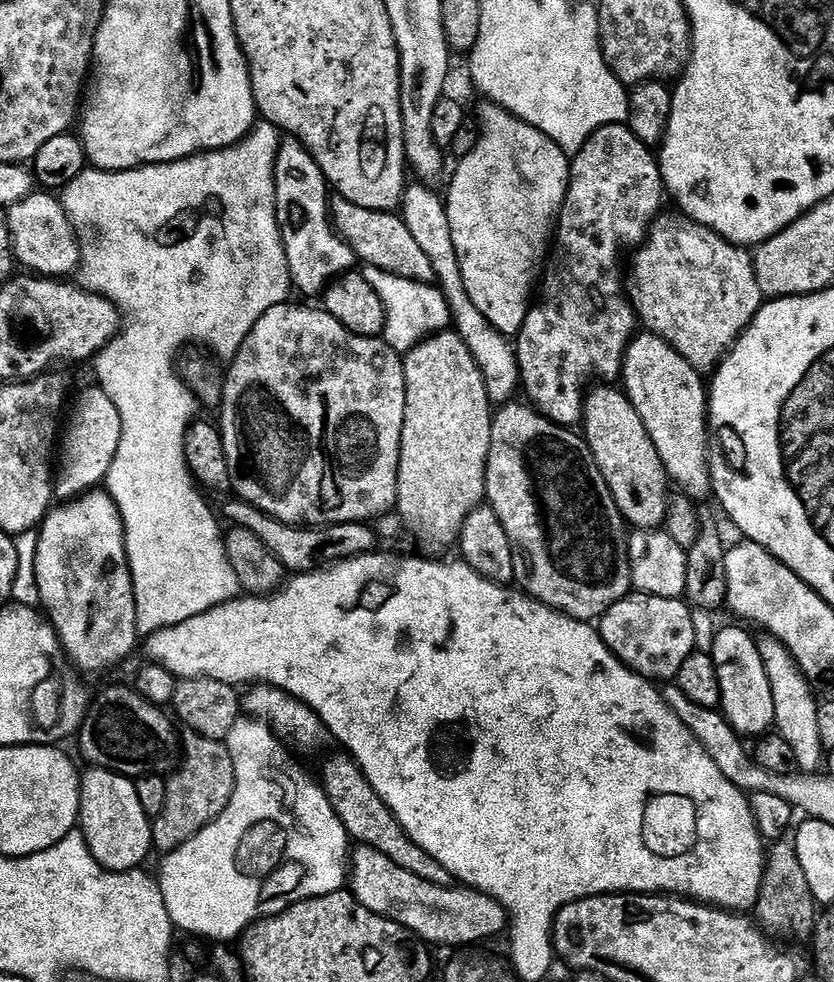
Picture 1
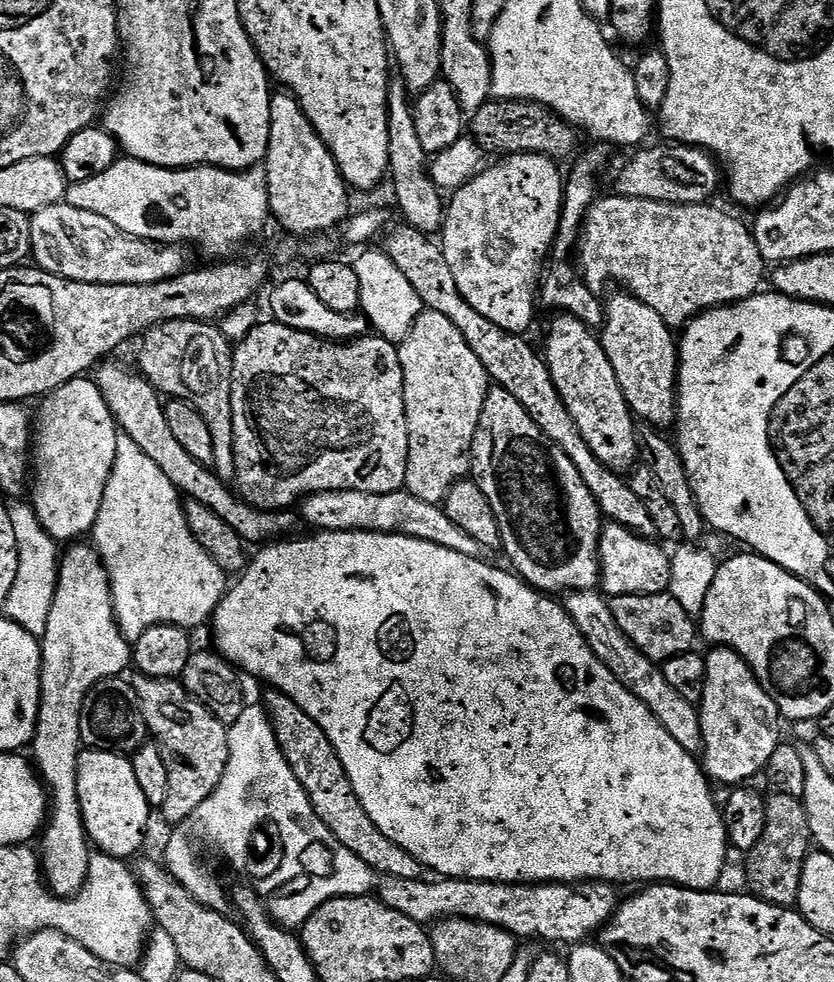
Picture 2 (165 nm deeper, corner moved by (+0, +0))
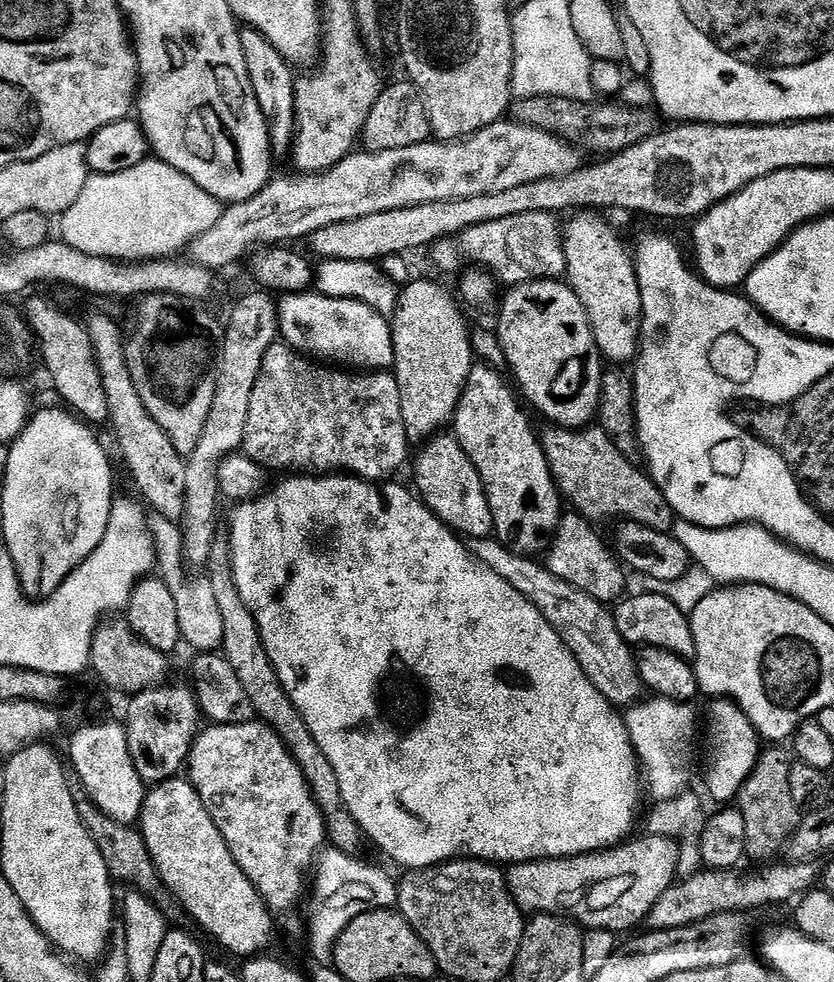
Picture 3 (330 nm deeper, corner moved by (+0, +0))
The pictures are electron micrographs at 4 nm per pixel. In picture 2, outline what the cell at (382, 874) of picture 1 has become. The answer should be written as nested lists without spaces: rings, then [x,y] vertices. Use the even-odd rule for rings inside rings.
[[[385,876],[378,884],[378,898],[386,906],[390,906],[390,910],[398,910],[398,914],[406,914],[406,918],[425,926],[433,922],[447,922],[453,918],[477,920],[483,924],[498,926],[521,941],[532,940],[537,936],[548,944],[568,944],[567,946],[587,941],[591,932],[593,935],[607,924],[618,907],[615,887],[597,881],[579,884],[491,884],[489,880],[447,878],[433,879],[433,884],[427,884],[426,881],[424,878],[407,880]]]

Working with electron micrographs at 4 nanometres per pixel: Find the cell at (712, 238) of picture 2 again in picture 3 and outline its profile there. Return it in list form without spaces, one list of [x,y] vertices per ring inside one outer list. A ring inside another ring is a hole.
[[[535,212],[534,214],[514,214],[514,218],[498,218],[498,222],[482,222],[482,226],[467,228],[455,239],[439,240],[430,249],[432,260],[444,272],[461,271],[460,256],[469,260],[469,265],[479,266],[496,277],[501,285],[525,284],[531,280],[560,280],[567,273],[566,254],[562,224],[553,213]]]

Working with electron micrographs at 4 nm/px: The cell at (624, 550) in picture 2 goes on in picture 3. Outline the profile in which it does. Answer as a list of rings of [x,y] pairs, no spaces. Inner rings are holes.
[[[572,510],[561,519],[560,527],[556,529],[547,549],[546,567],[555,576],[570,582],[578,590],[590,594],[601,604],[608,606],[619,601],[625,595],[624,575],[626,569],[618,559],[615,551],[595,532],[593,521],[584,519],[579,512]]]

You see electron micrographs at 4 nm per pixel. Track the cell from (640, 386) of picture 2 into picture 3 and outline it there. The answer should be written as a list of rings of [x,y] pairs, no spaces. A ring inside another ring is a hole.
[[[580,210],[562,228],[566,254],[567,283],[578,294],[592,323],[592,333],[601,357],[609,365],[626,366],[636,356],[636,347],[642,341],[642,294],[636,277],[637,267],[630,248],[603,220],[596,210]]]

